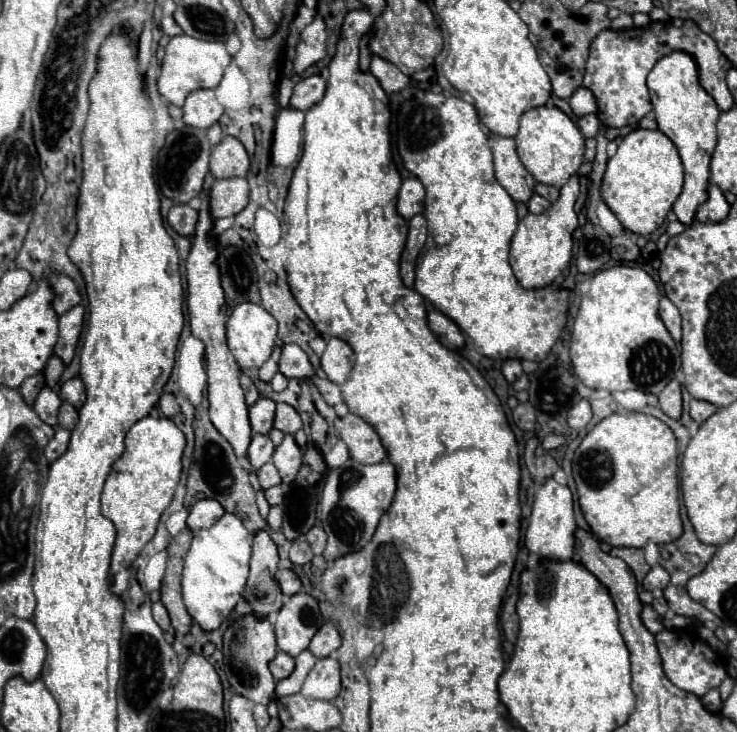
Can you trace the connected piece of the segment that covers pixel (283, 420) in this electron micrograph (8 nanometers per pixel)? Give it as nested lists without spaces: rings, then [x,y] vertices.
[[[277,403],[277,415],[275,415],[275,425],[273,427],[283,431],[285,435],[293,435],[299,429],[303,429],[303,423],[301,423],[299,413],[291,405]]]

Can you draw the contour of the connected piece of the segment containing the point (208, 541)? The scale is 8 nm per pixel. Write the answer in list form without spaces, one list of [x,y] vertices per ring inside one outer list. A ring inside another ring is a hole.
[[[225,513],[209,529],[195,529],[193,535],[195,537],[183,565],[183,601],[191,619],[203,631],[215,631],[225,623],[241,599],[241,591],[249,573],[253,535],[233,513]]]

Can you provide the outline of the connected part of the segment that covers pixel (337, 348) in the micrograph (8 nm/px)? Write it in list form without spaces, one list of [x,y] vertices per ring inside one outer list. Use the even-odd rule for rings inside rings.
[[[333,337],[321,357],[321,369],[329,381],[339,385],[345,383],[353,369],[353,349],[345,341]]]

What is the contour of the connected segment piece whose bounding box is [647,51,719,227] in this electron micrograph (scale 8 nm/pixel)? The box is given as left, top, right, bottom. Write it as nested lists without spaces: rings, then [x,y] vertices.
[[[675,51],[667,57],[663,57],[653,71],[647,77],[647,87],[651,93],[651,103],[655,111],[655,119],[659,123],[661,133],[665,133],[677,147],[679,157],[683,161],[683,167],[687,167],[685,173],[685,185],[679,195],[679,199],[673,205],[673,213],[677,219],[689,227],[695,219],[697,207],[703,205],[709,197],[709,163],[711,163],[711,153],[715,151],[717,145],[717,117],[719,109],[705,93],[705,89],[699,85],[697,77],[697,67],[693,57],[687,53]]]

